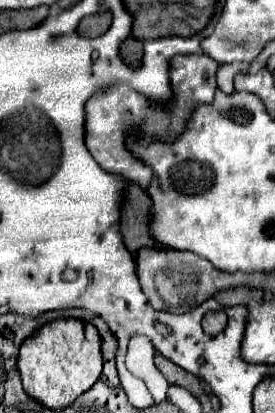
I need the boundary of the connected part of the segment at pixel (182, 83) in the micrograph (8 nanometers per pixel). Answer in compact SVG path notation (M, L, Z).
M189 54L189 56L175 56L171 62L171 88L173 88L173 102L169 112L161 112L155 106L151 106L141 94L133 92L127 86L111 88L103 94L93 96L93 100L87 102L85 114L85 144L87 150L93 154L93 158L99 162L103 170L109 170L113 174L121 174L125 180L141 186L143 190L149 188L153 180L153 170L143 164L131 150L129 150L129 138L133 136L137 144L149 146L155 142L171 144L171 140L177 140L181 130L185 130L193 110L201 104L209 104L213 100L213 94L217 90L215 74L217 64L209 60L205 54Z

